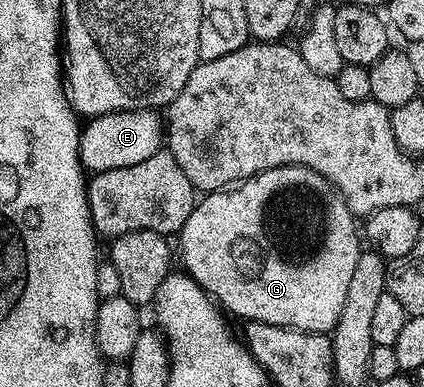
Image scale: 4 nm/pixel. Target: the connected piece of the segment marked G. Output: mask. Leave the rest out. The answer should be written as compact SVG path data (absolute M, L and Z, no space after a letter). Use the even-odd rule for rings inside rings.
M287 164L286 167L267 169L266 172L261 172L251 176L245 182L238 183L232 189L206 194L194 206L191 217L187 217L187 221L181 226L180 239L181 259L185 262L184 270L230 316L238 315L241 321L251 323L266 323L300 331L320 331L322 333L332 332L334 325L339 321L339 313L343 313L343 301L347 298L347 288L351 286L355 261L359 261L363 250L363 239L359 234L358 220L347 205L345 198L338 193L333 182L327 177L323 177L315 169L301 167L299 164Z

